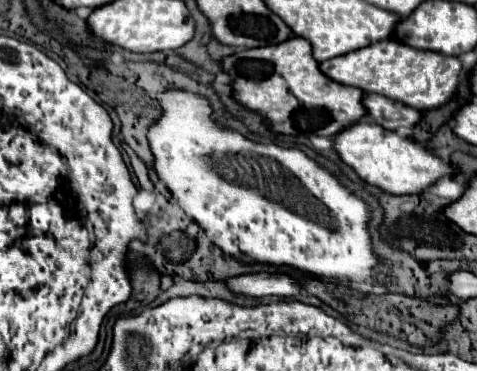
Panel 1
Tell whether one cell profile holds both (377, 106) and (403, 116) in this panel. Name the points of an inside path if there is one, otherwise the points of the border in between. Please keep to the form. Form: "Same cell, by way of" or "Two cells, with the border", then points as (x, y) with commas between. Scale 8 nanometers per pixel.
Same cell, by way of (378, 104)

